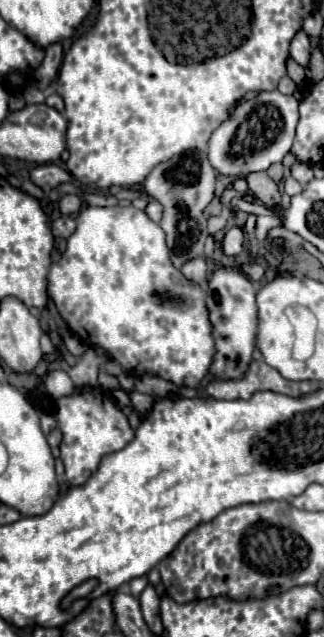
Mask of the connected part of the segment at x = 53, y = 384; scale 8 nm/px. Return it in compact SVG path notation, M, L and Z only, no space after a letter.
M49 371L43 379L43 385L49 391L49 395L55 399L73 393L73 381L65 371Z

